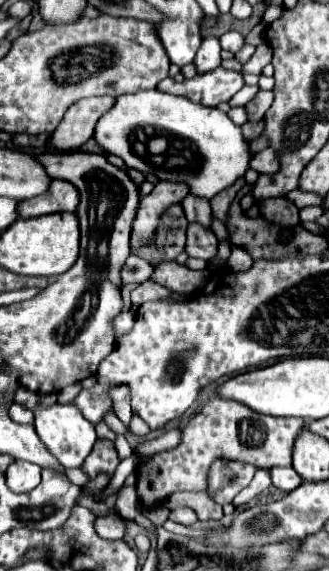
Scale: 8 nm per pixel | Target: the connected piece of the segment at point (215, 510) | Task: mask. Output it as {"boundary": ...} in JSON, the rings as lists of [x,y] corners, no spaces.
{"boundary":[[[174,493],[164,503],[168,509],[176,507],[190,507],[196,511],[200,521],[218,521],[222,517],[222,505],[214,503],[206,493]]]}

